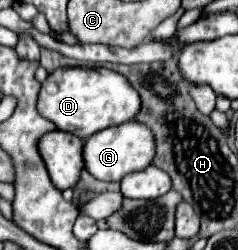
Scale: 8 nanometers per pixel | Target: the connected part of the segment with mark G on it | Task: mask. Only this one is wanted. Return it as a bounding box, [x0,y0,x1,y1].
[83,120,155,182]

